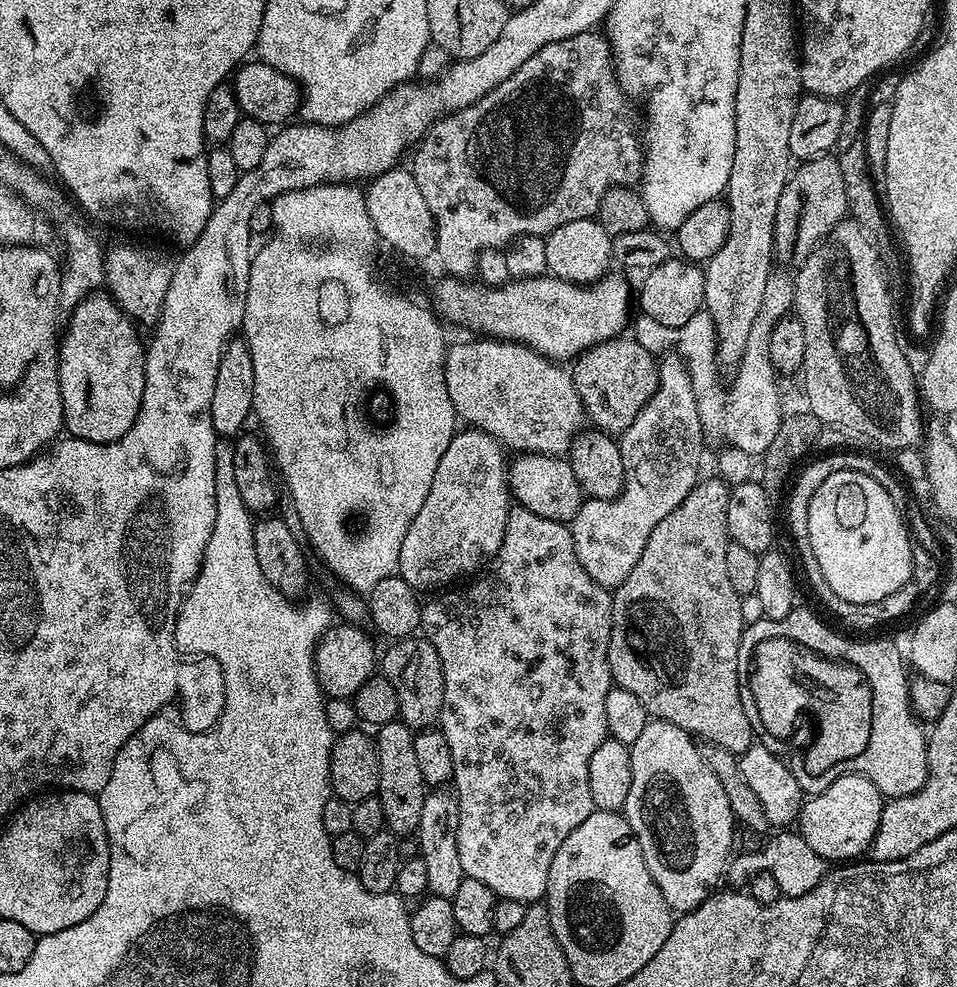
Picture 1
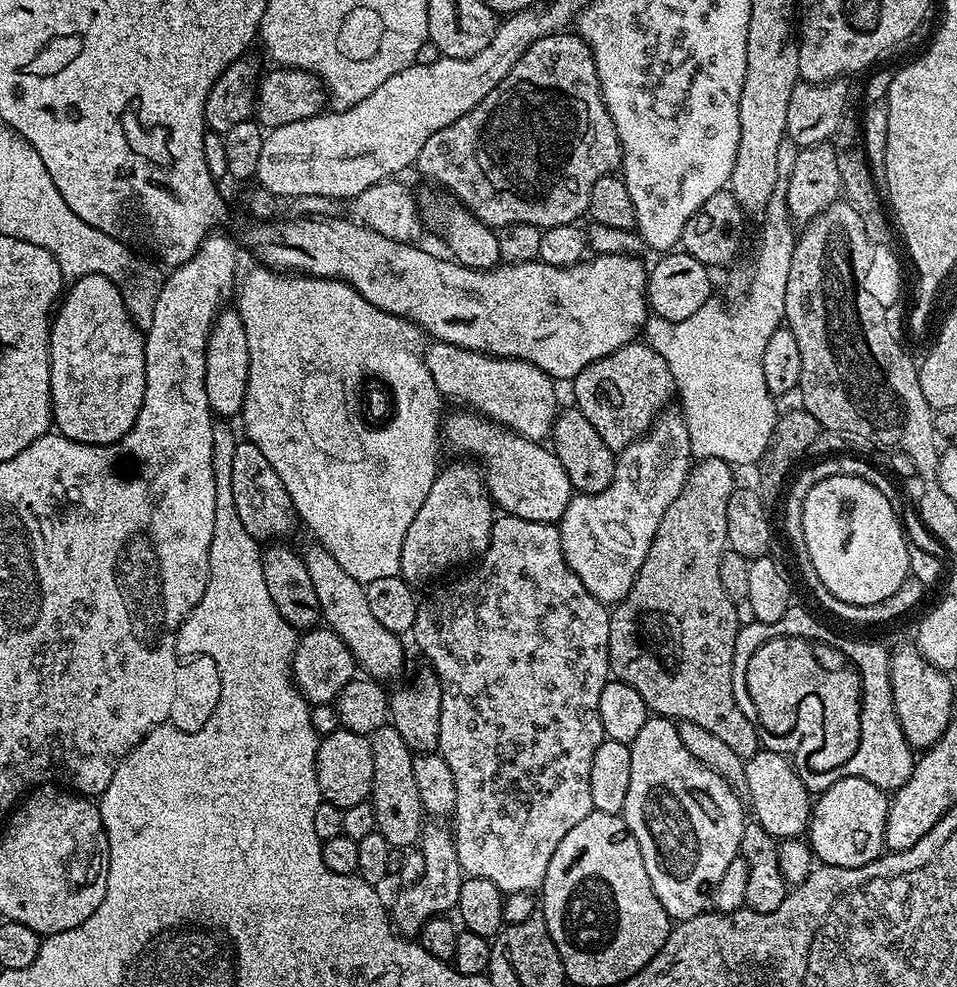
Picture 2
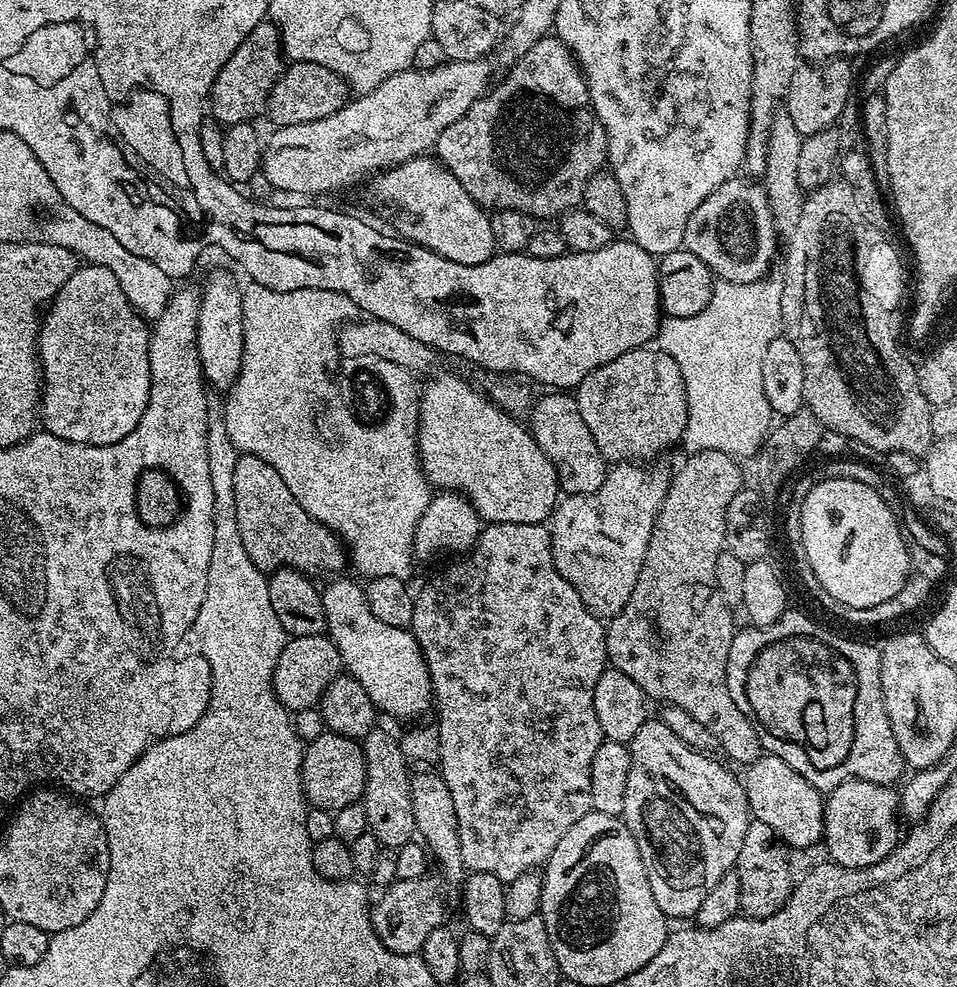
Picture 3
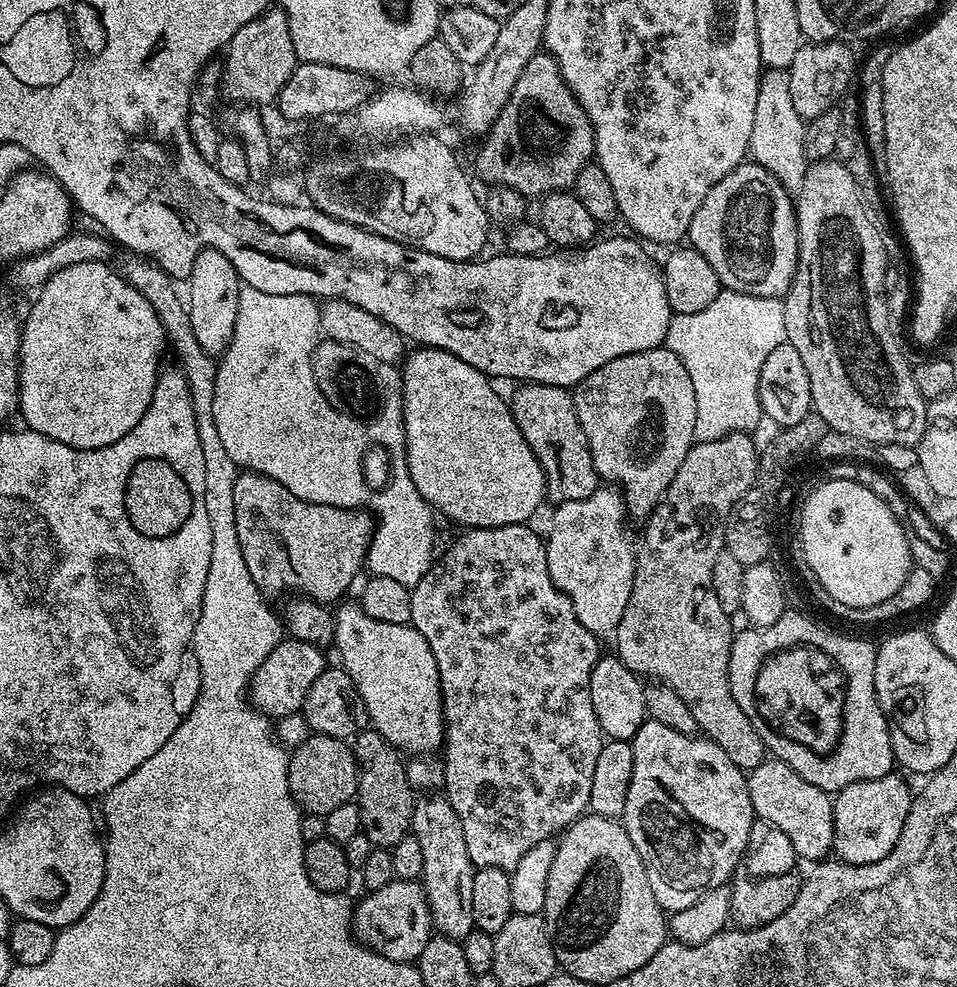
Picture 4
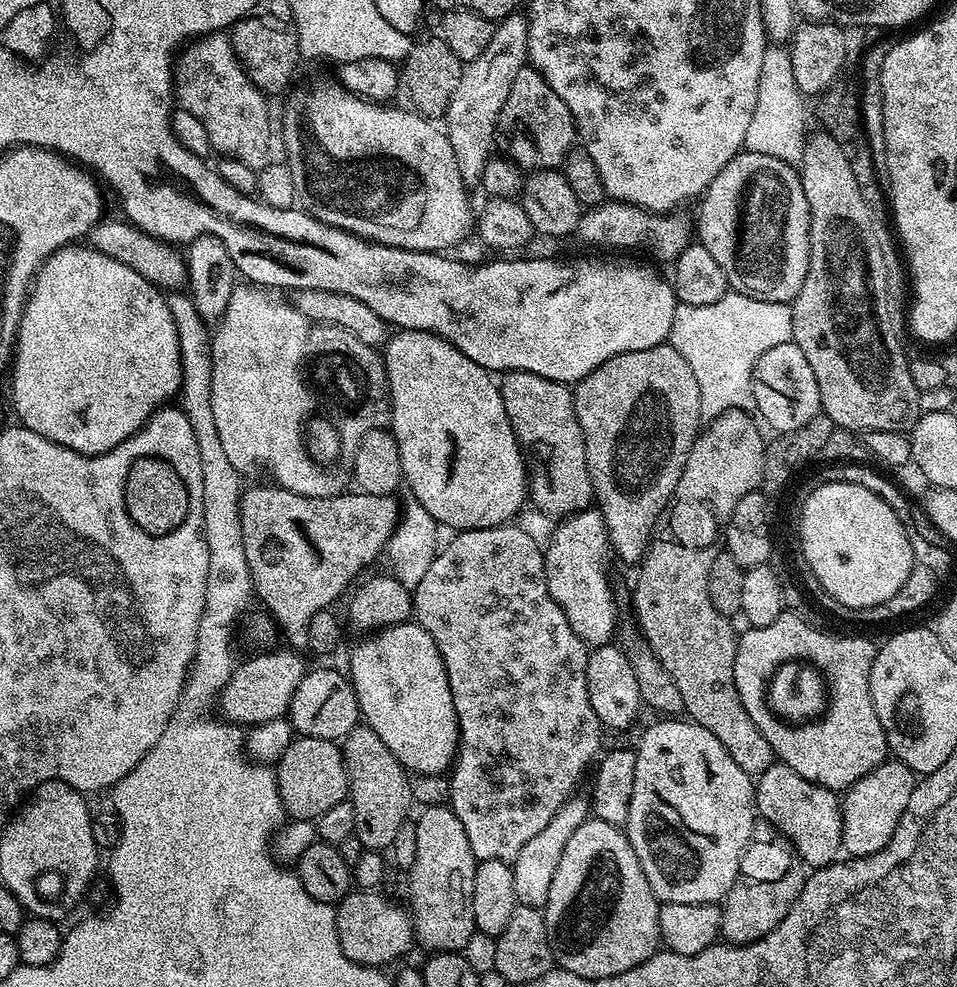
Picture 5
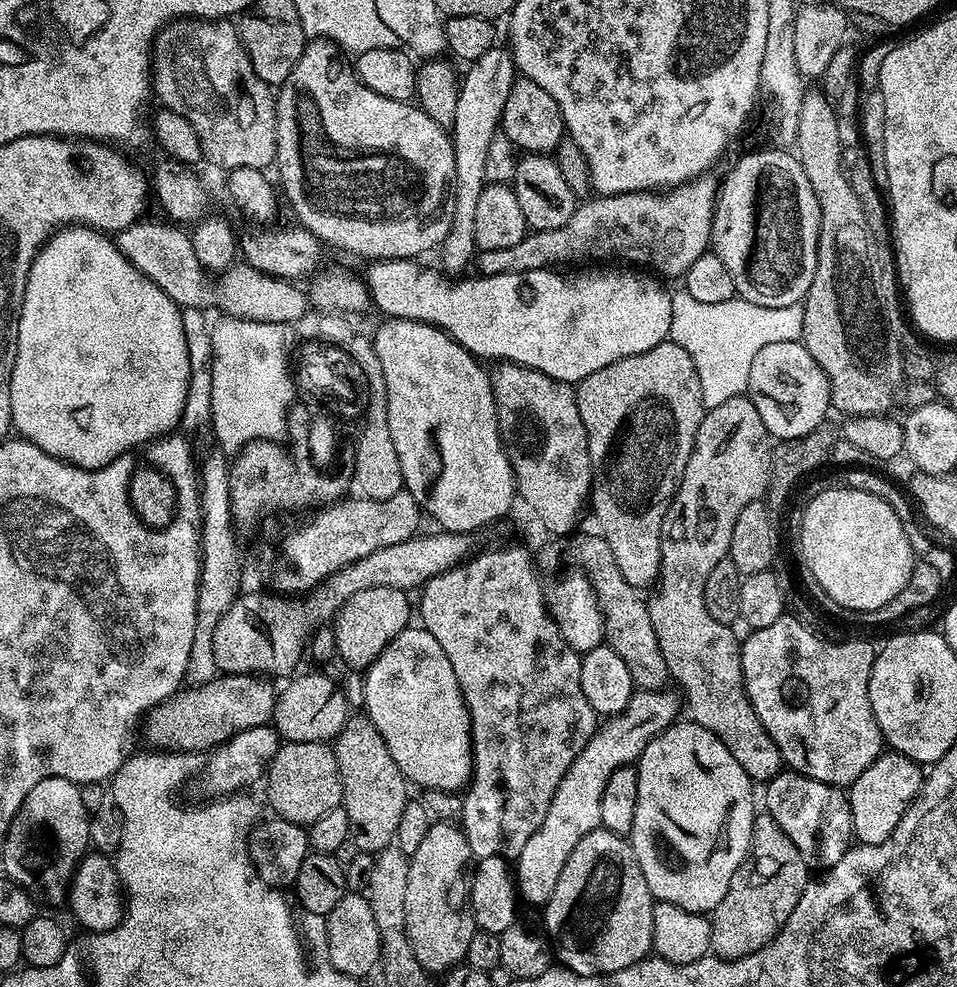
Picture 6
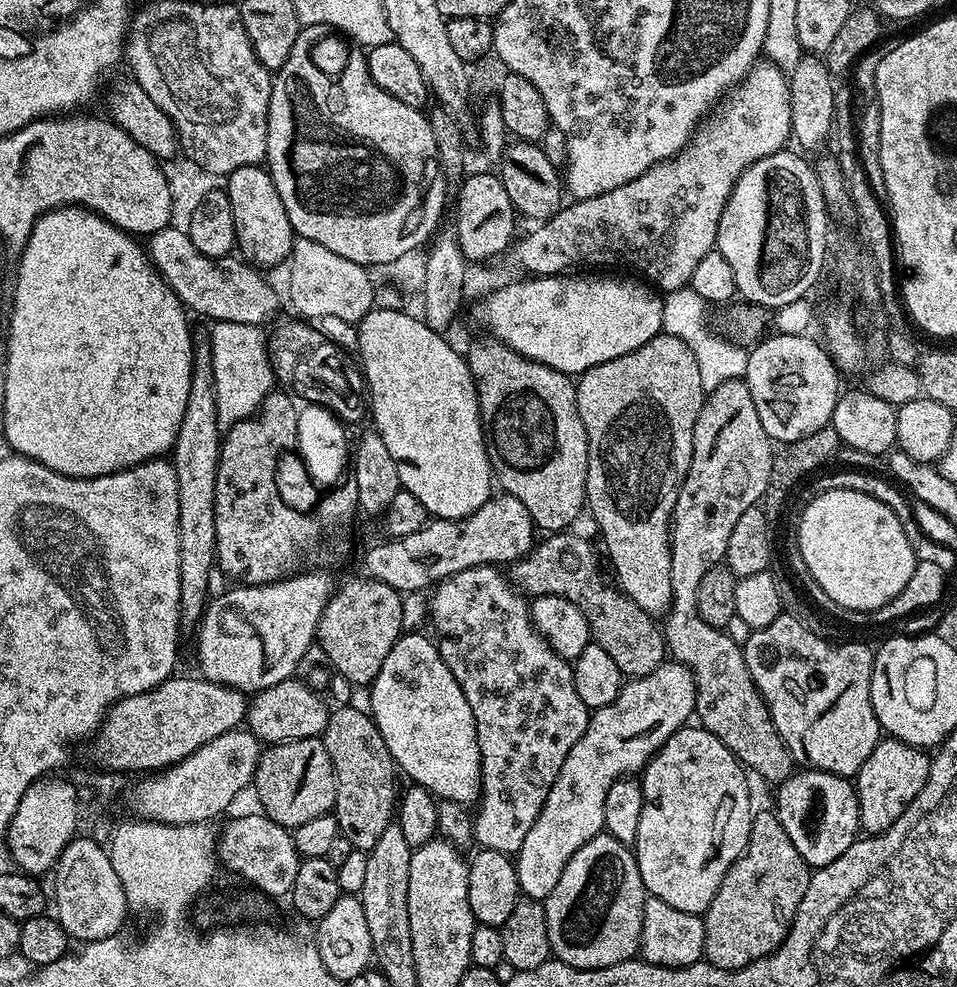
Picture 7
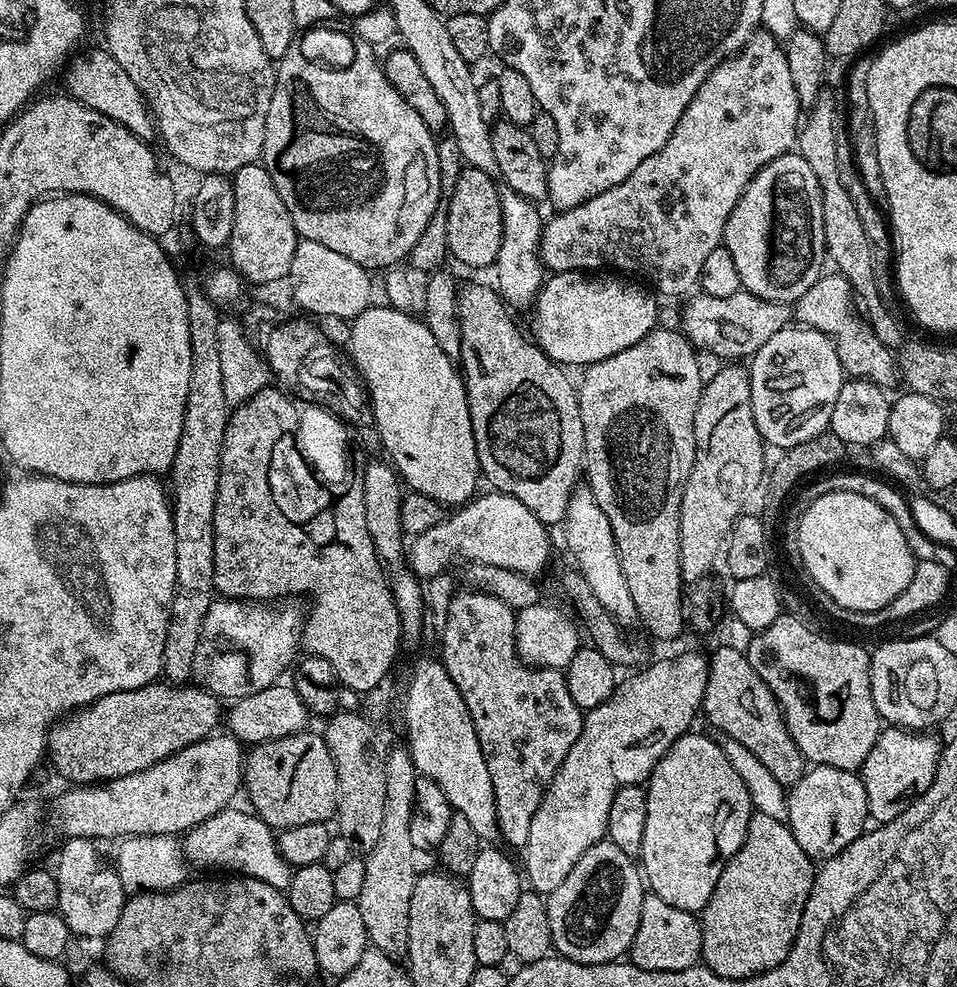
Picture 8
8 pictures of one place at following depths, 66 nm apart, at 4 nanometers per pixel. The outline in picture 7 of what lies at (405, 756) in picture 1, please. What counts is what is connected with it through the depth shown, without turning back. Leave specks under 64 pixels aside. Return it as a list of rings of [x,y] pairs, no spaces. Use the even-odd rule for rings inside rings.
[[[333,707],[322,739],[336,775],[334,815],[340,827],[340,835],[352,843],[353,849],[367,850],[374,846],[374,842],[378,842],[378,838],[382,838],[382,830],[393,823],[398,808],[398,769],[371,715],[365,709],[363,712],[356,707]]]

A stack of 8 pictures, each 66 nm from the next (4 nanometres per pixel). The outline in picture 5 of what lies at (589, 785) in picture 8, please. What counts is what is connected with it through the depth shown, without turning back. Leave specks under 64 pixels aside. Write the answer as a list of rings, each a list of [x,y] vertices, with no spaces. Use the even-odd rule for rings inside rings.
[[[580,794],[573,795],[572,799],[565,802],[562,810],[550,818],[550,823],[539,834],[534,834],[522,850],[518,850],[515,860],[511,861],[514,874],[514,894],[517,905],[525,904],[531,908],[543,909],[550,894],[550,882],[554,882],[554,874],[558,871],[558,862],[562,858],[562,850],[566,850],[566,842],[574,835],[574,830],[582,826],[590,816],[590,804]]]

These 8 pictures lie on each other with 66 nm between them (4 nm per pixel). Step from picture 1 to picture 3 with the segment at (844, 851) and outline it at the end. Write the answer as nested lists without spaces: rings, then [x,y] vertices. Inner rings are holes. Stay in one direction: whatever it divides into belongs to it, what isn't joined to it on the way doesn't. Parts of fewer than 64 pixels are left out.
[[[847,780],[834,791],[827,793],[824,802],[823,847],[828,847],[828,856],[833,865],[841,868],[865,868],[882,862],[891,854],[902,836],[896,821],[900,798],[895,787],[875,784],[865,780]]]

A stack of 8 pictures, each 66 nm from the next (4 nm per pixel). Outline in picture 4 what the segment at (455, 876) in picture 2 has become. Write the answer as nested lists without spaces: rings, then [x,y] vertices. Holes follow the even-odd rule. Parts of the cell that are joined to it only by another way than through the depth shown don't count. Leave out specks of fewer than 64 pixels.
[[[393,878],[386,886],[382,886],[382,890],[364,894],[360,901],[355,901],[352,930],[359,943],[365,944],[371,952],[376,952],[382,958],[390,958],[399,964],[415,962],[434,934],[423,883]]]

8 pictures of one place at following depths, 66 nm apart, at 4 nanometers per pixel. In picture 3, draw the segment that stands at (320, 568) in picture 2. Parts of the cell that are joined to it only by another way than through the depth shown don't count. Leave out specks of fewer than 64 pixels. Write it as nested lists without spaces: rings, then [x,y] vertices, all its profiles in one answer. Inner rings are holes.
[[[332,578],[328,585],[323,585],[322,591],[320,593],[320,597],[322,598],[322,606],[326,610],[326,614],[328,615],[328,631],[327,635],[332,637],[332,641],[334,642],[334,646],[338,646],[338,650],[340,651],[340,663],[342,665],[343,671],[347,673],[347,675],[354,677],[354,679],[362,686],[362,690],[366,690],[366,694],[370,694],[370,700],[374,702],[374,706],[381,712],[389,712],[390,715],[393,716],[396,720],[412,720],[408,722],[416,722],[421,718],[427,717],[424,716],[433,711],[434,708],[434,697],[432,695],[432,679],[430,678],[430,674],[428,673],[428,667],[426,666],[426,662],[424,661],[424,655],[422,654],[422,650],[418,646],[418,642],[416,641],[415,636],[412,635],[411,631],[408,628],[399,628],[398,626],[390,626],[386,622],[382,622],[378,617],[375,616],[374,610],[370,610],[370,606],[368,605],[368,594],[367,591],[363,587],[360,588],[355,584],[352,580],[340,580],[344,578]]]

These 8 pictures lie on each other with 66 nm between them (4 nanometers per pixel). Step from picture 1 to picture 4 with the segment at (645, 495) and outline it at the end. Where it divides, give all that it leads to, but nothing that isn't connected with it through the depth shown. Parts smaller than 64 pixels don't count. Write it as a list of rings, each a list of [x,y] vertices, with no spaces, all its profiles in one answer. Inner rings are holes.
[[[600,486],[594,494],[590,494],[590,498],[555,505],[554,511],[552,529],[548,536],[546,532],[544,546],[550,578],[554,586],[572,600],[578,622],[582,622],[582,626],[586,626],[586,630],[593,632],[597,638],[604,638],[607,632],[608,635],[615,633],[618,622],[622,622],[622,613],[626,611],[626,602],[630,602],[630,590],[634,586],[636,554],[634,540],[628,537],[629,521],[626,519],[624,497],[615,487]]]

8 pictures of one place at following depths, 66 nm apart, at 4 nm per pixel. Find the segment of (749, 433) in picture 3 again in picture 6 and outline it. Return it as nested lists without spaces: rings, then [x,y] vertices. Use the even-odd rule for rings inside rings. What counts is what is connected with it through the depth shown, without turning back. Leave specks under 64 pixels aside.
[[[677,292],[672,296],[675,319],[692,323],[679,343],[682,350],[690,354],[694,370],[698,370],[705,409],[722,406],[726,398],[747,393],[750,366],[754,366],[754,358],[758,358],[758,350],[762,350],[762,346],[770,346],[770,342],[794,342],[804,335],[804,318],[798,314],[795,304],[785,308],[767,308],[733,298],[724,304],[709,304],[706,307],[702,302],[694,302],[688,292]],[[700,312],[704,312],[705,318],[712,324],[696,324],[700,320]]]

